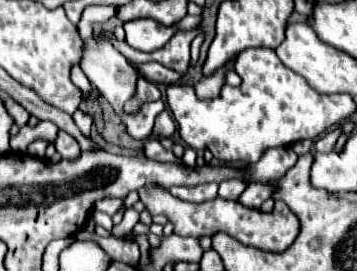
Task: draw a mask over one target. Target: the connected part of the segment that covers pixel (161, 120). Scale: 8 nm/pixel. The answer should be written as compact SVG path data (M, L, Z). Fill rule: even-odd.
M163 111L157 119L155 119L155 124L153 128L153 134L158 137L171 137L176 131L176 123L169 115L169 111Z

